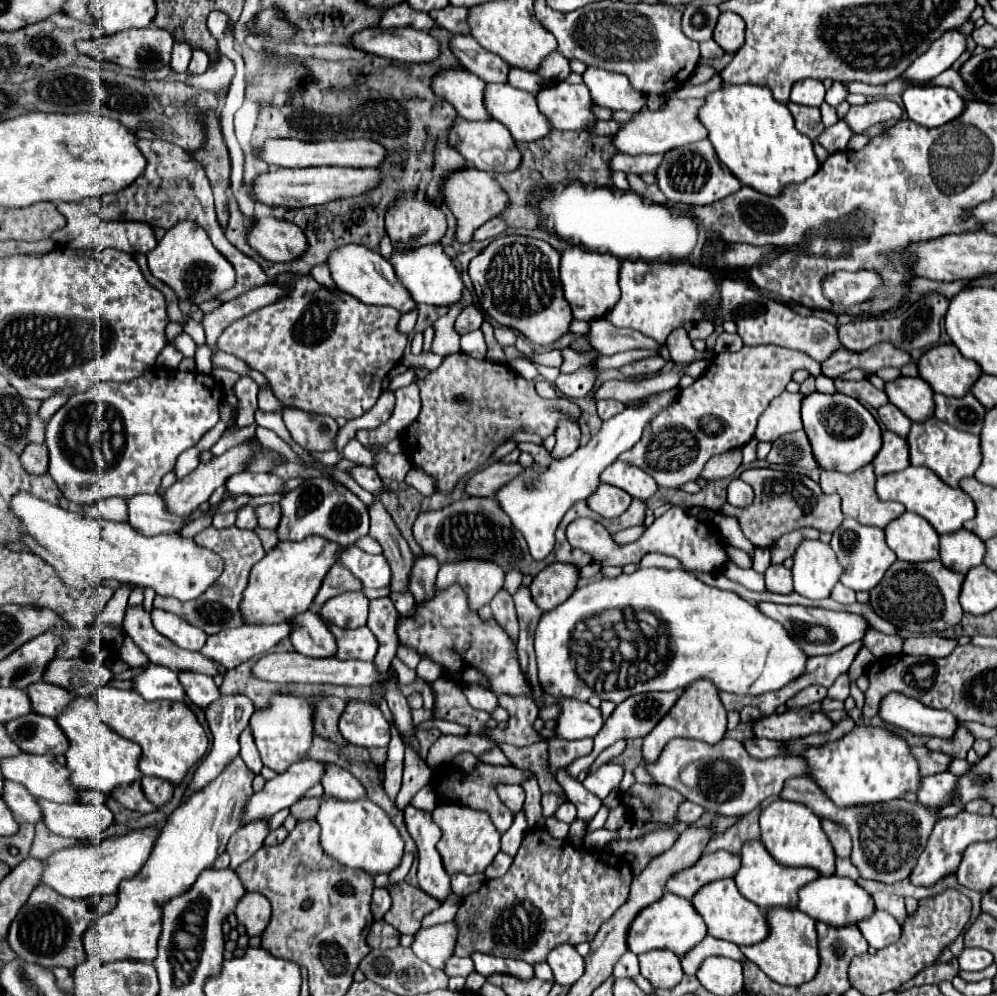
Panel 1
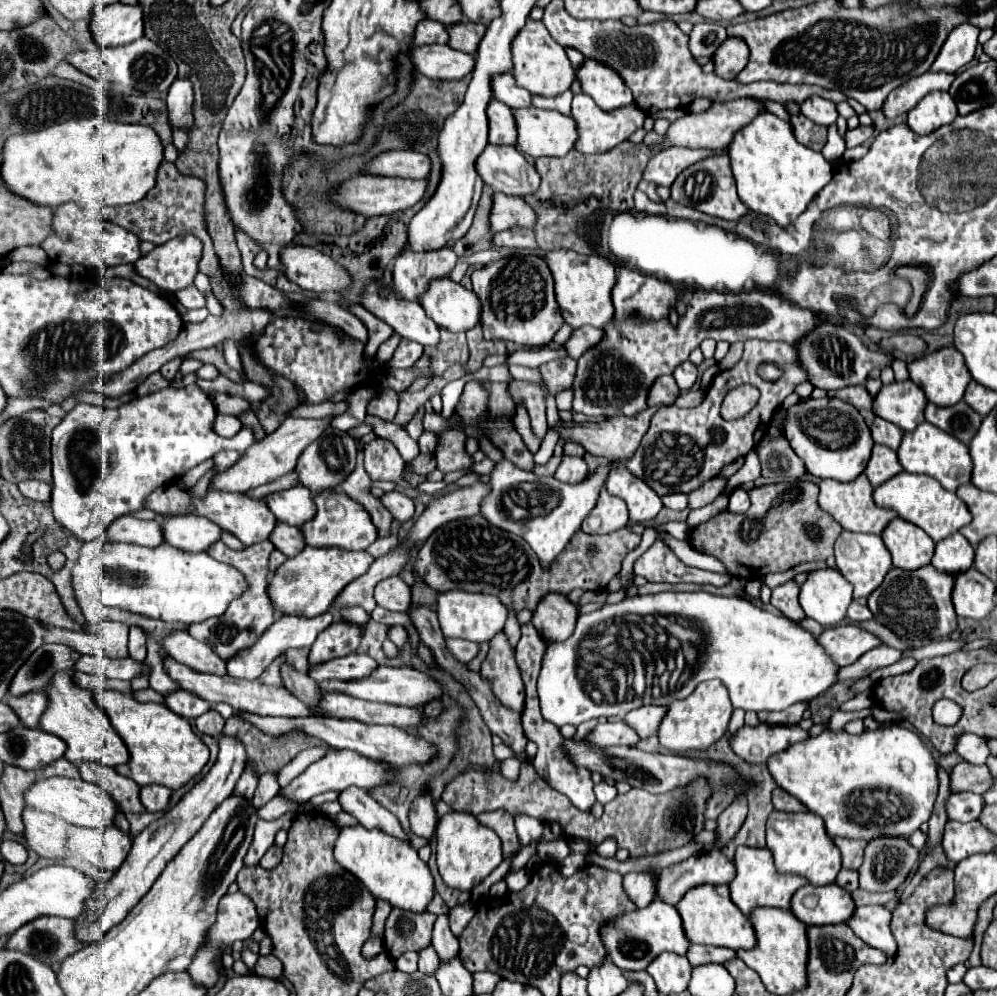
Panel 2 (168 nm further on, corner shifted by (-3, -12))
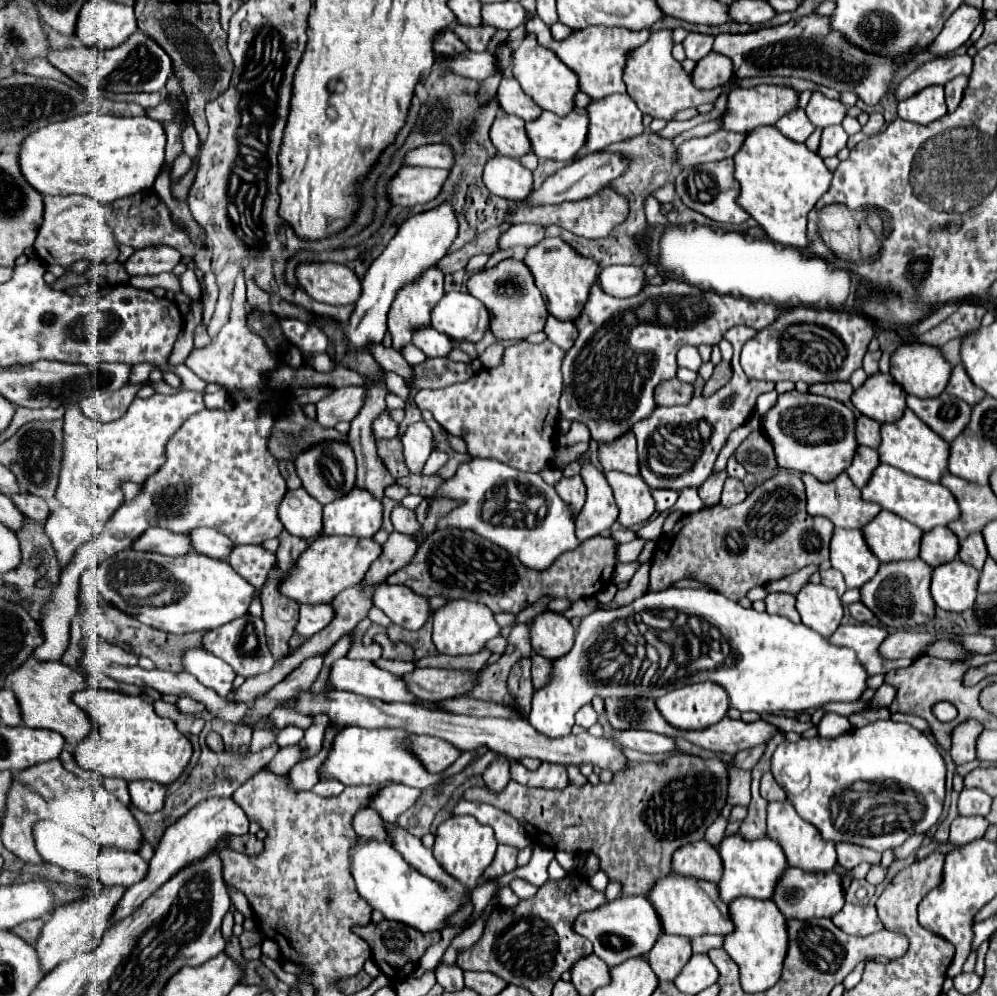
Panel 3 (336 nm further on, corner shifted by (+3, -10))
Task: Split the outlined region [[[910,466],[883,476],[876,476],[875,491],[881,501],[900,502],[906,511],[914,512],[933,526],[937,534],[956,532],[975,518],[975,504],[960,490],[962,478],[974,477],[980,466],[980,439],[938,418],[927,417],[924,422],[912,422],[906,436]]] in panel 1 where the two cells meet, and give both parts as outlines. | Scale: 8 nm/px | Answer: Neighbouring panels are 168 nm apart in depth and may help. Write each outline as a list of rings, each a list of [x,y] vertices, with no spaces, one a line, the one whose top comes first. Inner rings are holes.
[[[927,417],[924,422],[912,422],[906,436],[911,466],[933,470],[945,484],[956,488],[962,478],[974,477],[980,466],[980,439],[978,435],[964,432],[938,418]]]
[[[910,465],[900,472],[876,476],[875,491],[879,500],[900,502],[905,506],[906,511],[925,518],[940,535],[964,528],[964,525],[975,518],[976,514],[975,504],[968,494],[963,493],[960,487],[953,488],[945,484],[933,470],[924,466]]]

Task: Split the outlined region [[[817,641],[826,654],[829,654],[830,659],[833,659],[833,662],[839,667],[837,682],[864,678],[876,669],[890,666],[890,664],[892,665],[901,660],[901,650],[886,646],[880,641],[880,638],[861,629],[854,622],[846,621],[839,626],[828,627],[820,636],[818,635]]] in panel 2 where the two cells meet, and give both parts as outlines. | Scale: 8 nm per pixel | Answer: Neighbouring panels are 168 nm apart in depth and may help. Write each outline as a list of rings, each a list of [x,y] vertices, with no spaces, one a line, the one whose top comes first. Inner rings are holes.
[[[848,621],[839,626],[828,627],[818,635],[817,641],[838,667],[849,666],[865,652],[883,643],[874,634]]]
[[[882,643],[880,646],[865,652],[858,661],[846,667],[839,667],[837,672],[837,682],[844,680],[858,680],[869,676],[876,669],[890,666],[901,660],[901,650],[896,650],[891,646]]]

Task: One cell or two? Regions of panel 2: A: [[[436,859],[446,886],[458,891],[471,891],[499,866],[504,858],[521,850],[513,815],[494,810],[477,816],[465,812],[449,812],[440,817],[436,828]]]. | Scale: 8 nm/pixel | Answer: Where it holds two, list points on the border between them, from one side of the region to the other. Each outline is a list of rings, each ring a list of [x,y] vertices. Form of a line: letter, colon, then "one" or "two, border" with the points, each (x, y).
A: two, border (477, 817), (481, 823), (489, 827), (499, 838), (502, 854), (505, 857)

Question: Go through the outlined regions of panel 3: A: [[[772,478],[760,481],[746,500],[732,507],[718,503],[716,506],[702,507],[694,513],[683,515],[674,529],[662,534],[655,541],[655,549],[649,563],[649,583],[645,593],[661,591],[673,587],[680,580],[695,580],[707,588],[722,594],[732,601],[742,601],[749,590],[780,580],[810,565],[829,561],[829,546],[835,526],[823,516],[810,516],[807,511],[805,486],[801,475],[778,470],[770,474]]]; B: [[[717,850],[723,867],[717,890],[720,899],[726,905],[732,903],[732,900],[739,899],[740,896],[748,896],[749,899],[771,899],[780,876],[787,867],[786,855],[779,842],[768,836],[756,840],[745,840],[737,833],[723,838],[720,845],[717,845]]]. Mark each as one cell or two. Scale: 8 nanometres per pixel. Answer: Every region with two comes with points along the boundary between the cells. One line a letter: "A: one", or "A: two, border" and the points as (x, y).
A: one
B: one

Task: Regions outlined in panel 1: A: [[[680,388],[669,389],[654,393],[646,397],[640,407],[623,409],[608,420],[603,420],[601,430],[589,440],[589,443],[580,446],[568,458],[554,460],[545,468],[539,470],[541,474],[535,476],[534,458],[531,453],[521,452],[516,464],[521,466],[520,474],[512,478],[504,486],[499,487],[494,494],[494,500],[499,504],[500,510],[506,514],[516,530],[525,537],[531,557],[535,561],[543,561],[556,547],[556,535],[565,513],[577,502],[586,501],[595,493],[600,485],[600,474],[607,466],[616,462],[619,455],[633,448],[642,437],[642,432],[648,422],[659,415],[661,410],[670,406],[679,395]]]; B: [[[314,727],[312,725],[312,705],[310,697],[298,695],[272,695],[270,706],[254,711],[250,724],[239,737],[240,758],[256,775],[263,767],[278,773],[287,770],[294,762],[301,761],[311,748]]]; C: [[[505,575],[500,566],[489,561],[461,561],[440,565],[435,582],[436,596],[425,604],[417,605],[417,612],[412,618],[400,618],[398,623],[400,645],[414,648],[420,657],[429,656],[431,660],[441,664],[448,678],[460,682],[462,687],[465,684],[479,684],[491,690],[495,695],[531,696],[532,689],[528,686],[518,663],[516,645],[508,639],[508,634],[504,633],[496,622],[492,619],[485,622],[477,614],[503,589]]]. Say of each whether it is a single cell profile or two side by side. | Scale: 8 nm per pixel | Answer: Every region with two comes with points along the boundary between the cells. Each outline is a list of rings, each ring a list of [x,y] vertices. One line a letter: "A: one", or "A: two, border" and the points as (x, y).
A: one
B: two, border (249, 726), (253, 741), (264, 766)
C: two, border (436, 589), (443, 590), (457, 584), (466, 595), (467, 607), (476, 613)

